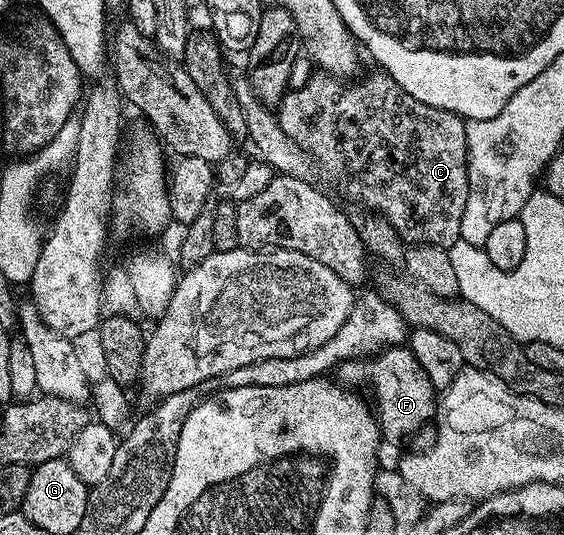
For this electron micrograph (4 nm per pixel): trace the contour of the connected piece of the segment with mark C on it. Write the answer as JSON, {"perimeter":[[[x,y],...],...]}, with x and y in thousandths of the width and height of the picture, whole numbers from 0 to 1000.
{"perimeter":[[[559,135],[532,163],[512,166],[493,200],[500,247],[539,280],[652,396],[684,409],[732,460],[803,460],[816,450],[819,396],[830,364],[826,228],[816,215],[748,194],[679,135],[629,150]]]}

